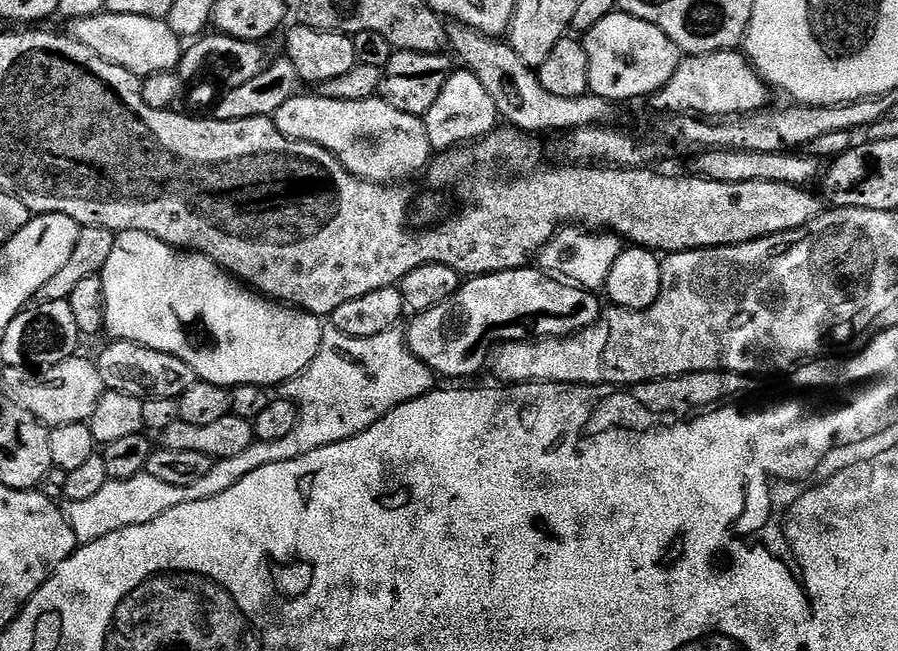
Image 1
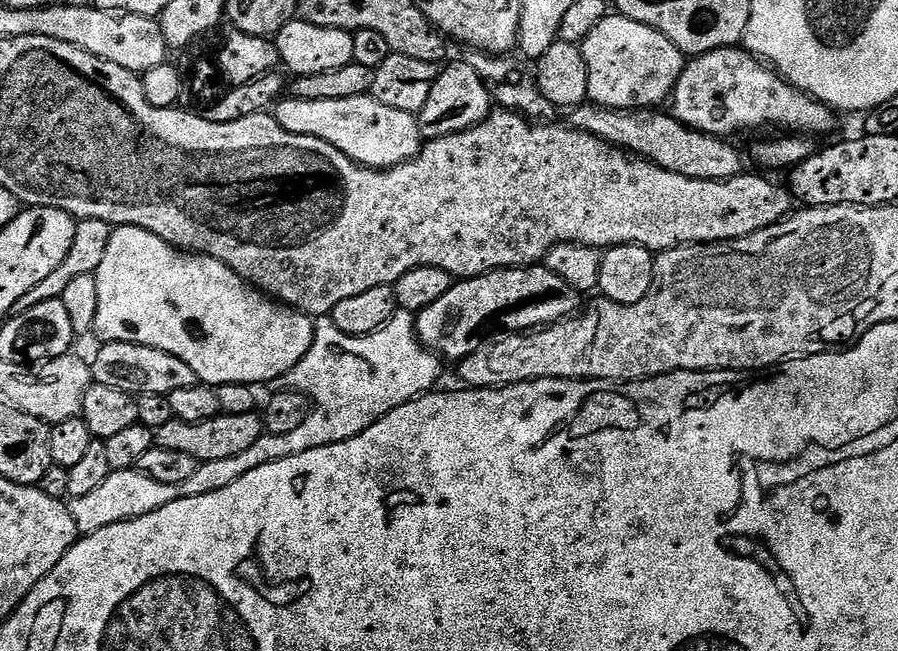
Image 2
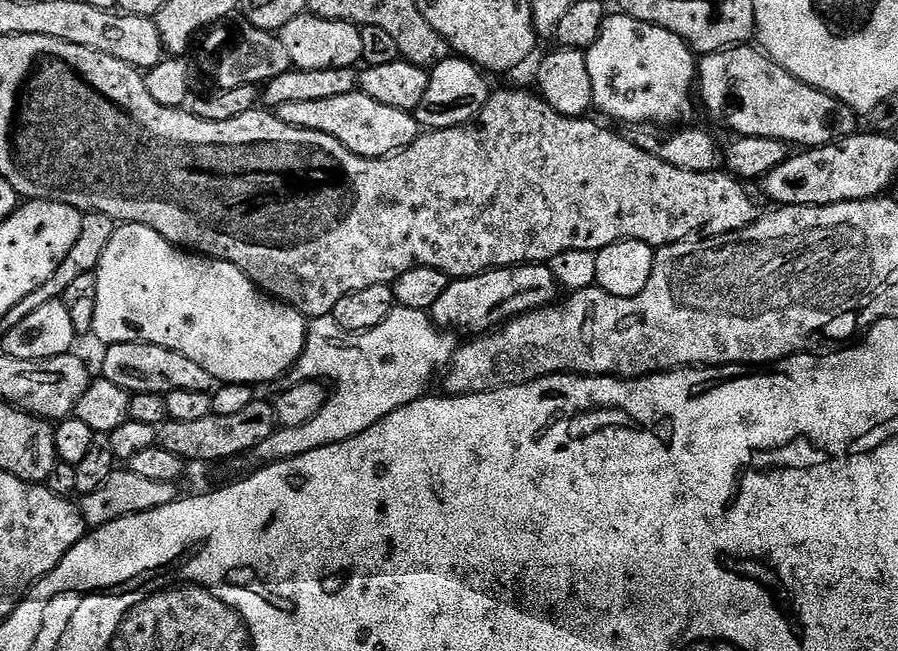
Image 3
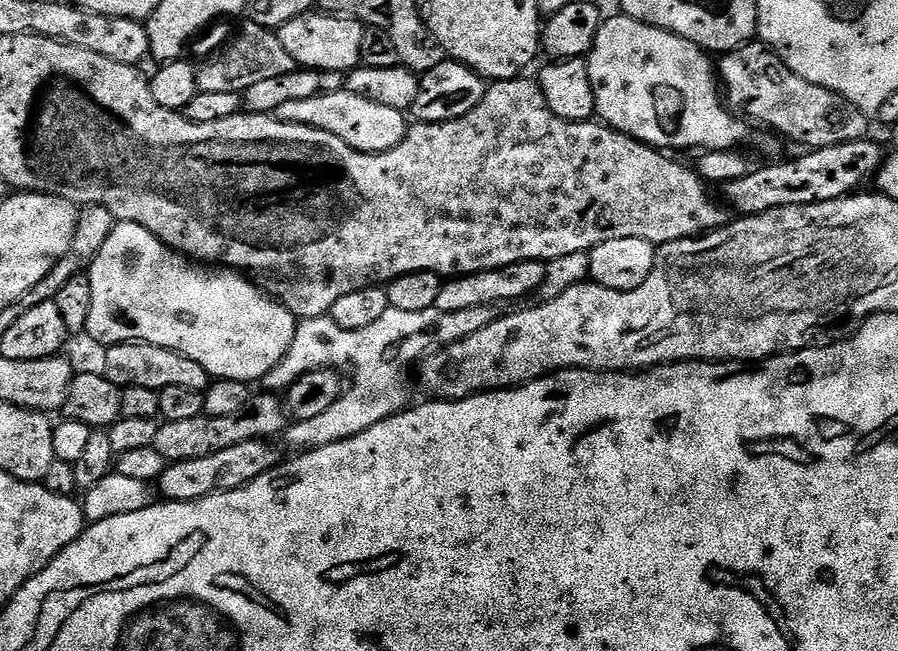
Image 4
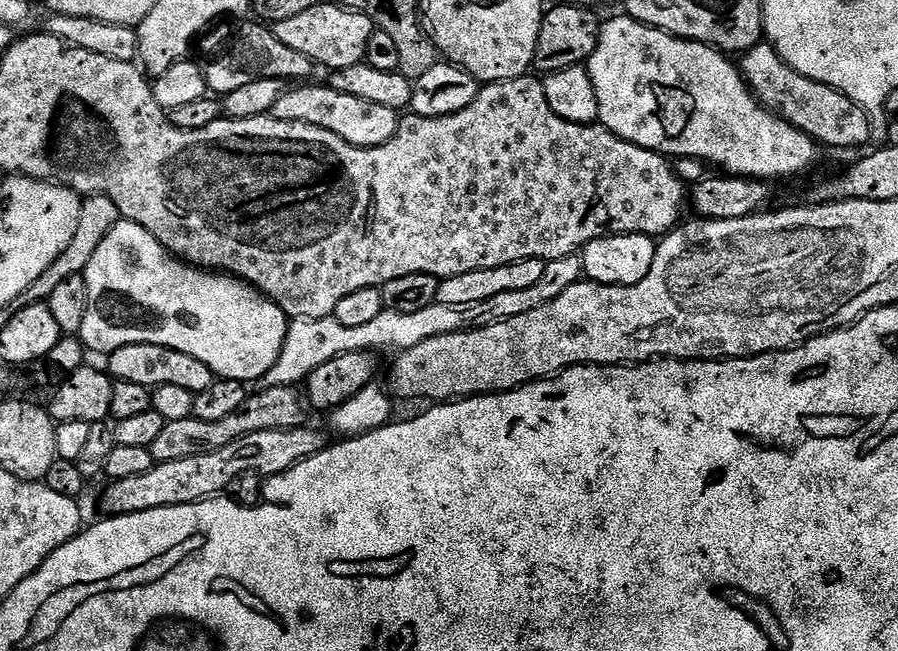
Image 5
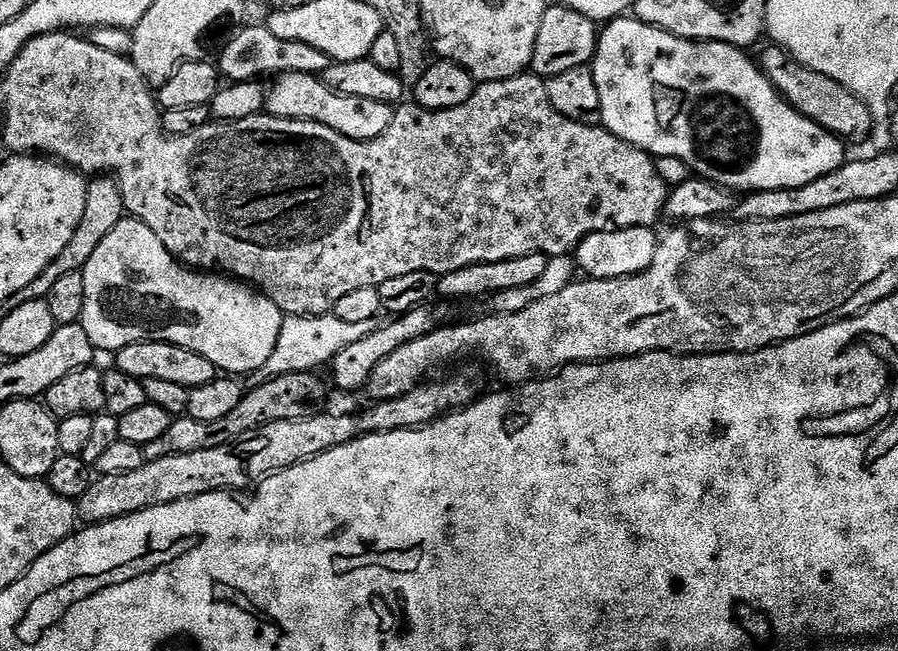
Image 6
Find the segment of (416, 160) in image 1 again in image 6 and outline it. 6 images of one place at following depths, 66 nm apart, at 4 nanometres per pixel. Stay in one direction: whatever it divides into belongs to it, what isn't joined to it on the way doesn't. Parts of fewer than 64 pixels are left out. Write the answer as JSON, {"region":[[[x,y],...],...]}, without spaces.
{"region":[[[282,73],[271,82],[266,92],[266,112],[281,120],[309,120],[326,126],[340,136],[351,140],[373,140],[390,126],[393,105],[374,102],[370,98],[346,98],[346,94],[334,94],[319,75],[310,73]]]}

